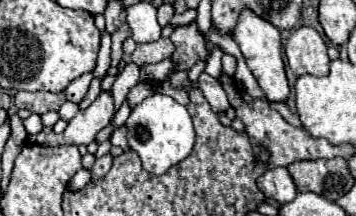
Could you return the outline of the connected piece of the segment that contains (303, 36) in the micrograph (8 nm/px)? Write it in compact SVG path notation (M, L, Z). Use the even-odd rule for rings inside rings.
M299 27L285 43L285 53L291 71L299 75L327 75L329 57L323 37L313 27Z

